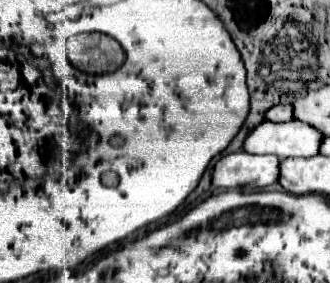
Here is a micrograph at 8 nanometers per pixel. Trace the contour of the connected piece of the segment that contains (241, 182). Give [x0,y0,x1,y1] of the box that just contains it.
[211,152,277,188]

